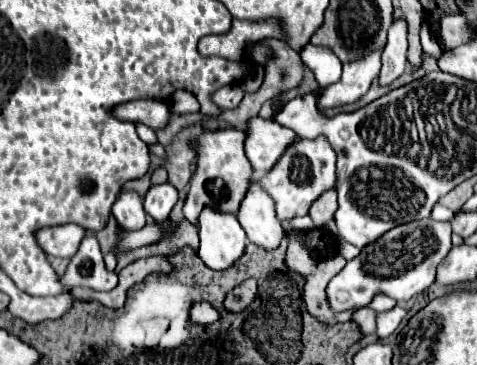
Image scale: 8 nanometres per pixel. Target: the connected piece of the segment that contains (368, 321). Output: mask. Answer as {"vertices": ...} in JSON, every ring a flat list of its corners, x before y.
{"vertices":[[360,308,360,310,356,310,354,316,352,316,352,320,360,326,360,330,362,330,364,336,368,336,368,334,376,328,376,312,370,310,370,308]]}

